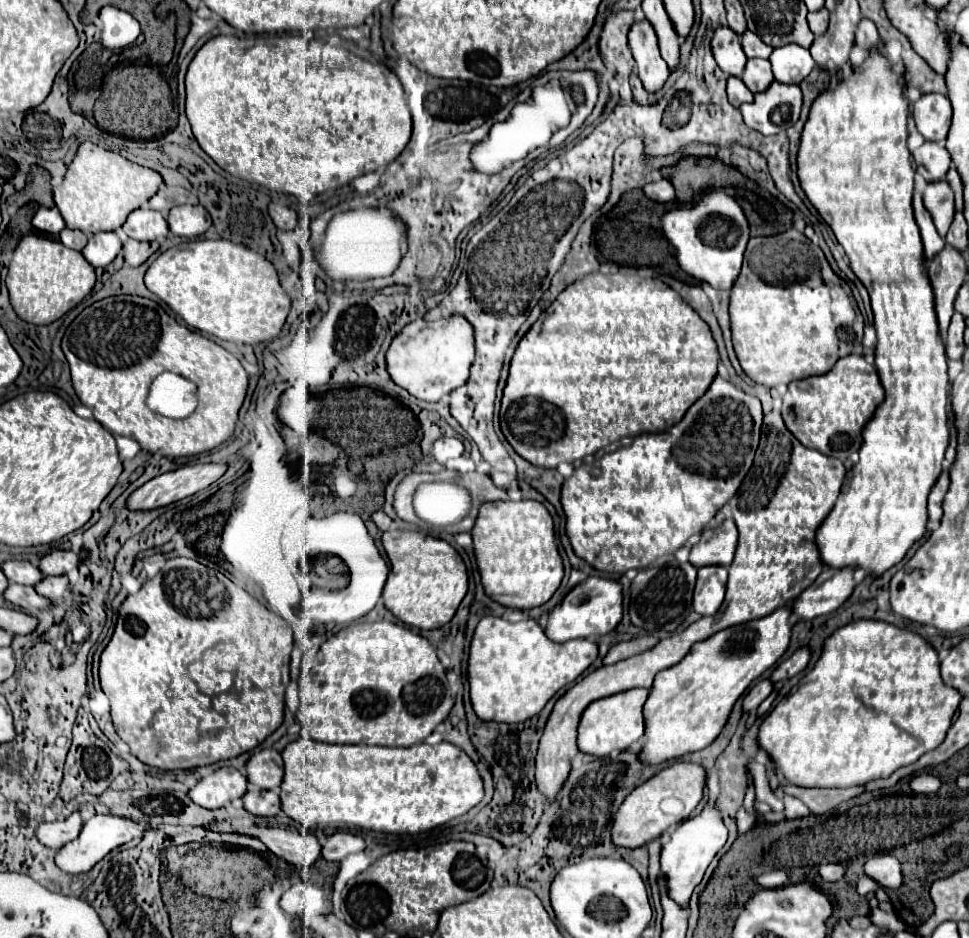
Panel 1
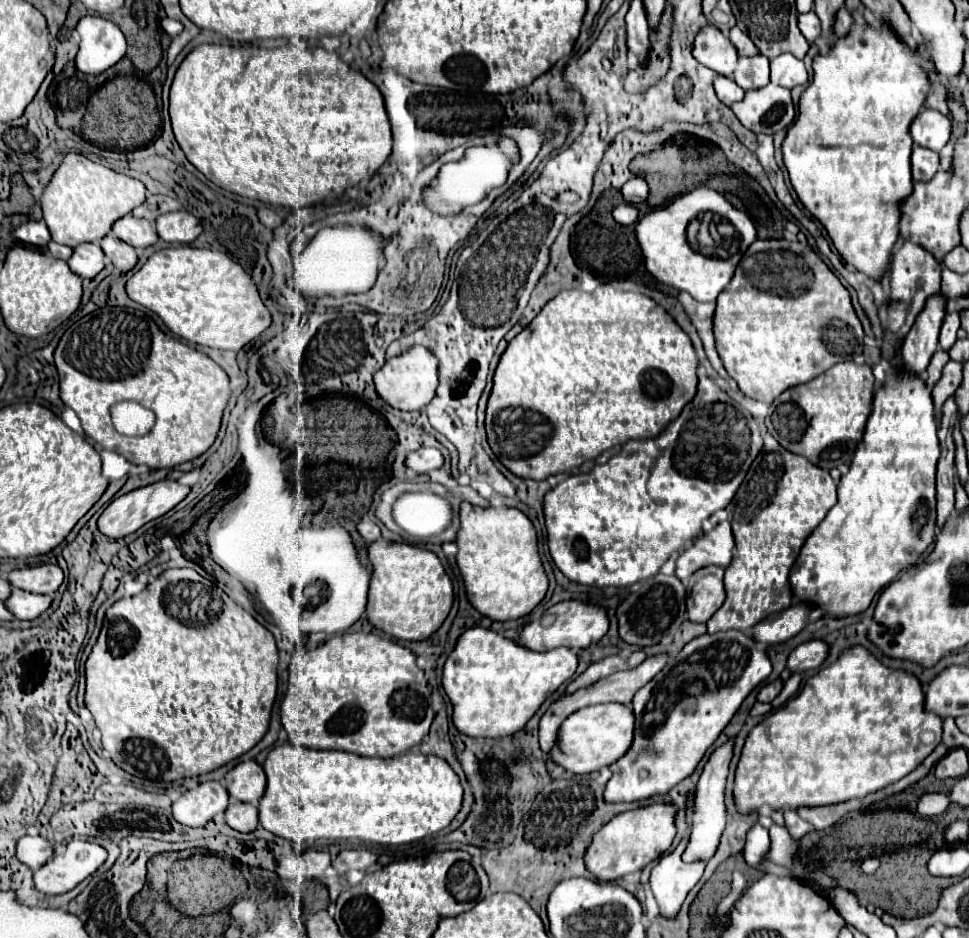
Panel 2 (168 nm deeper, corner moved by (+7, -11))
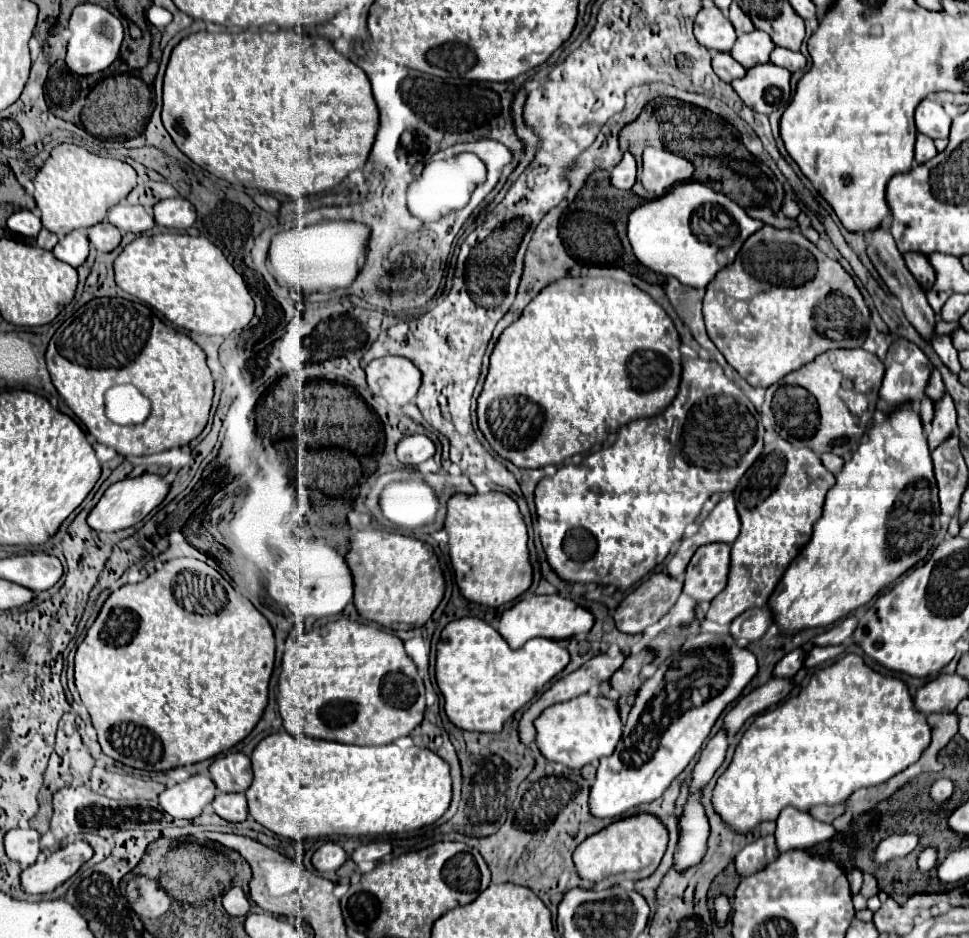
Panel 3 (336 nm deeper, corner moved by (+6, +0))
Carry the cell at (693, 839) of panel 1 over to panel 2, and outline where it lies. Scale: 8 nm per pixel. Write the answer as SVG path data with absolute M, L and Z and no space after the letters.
M730 737L724 745L716 747L714 753L710 755L708 763L704 765L704 771L698 781L698 805L694 807L694 821L692 821L692 833L690 833L690 843L686 847L686 861L696 861L698 857L706 857L706 861L712 857L714 847L718 847L722 829L726 825L726 807L724 807L724 785L726 785L726 775L728 775L728 765L732 759L732 749L734 749L734 737Z

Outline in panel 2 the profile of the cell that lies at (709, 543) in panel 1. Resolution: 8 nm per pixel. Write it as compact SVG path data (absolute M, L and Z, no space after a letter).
M722 521L712 531L702 533L690 549L680 553L680 557L676 559L676 577L680 581L686 581L694 571L706 565L728 567L732 561L732 549L734 535L730 523Z

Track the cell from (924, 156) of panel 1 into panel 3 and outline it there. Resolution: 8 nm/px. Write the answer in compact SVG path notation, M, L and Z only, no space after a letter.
M917 134L917 142L915 142L915 162L917 164L923 164L923 162L931 160L935 154L937 154L937 150L935 150L933 140L927 138L927 136L923 136L923 134Z

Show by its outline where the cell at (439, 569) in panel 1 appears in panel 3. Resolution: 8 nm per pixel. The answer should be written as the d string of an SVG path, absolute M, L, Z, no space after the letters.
M363 530L351 536L351 546L347 552L347 564L351 566L355 582L355 606L365 620L373 620L383 628L419 628L425 626L435 608L441 604L445 594L445 578L433 548L413 536L393 534L383 530Z

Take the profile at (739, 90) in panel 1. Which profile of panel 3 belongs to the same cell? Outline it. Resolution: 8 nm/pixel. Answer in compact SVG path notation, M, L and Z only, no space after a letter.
M711 52L711 54L713 54L713 70L723 82L731 84L735 78L743 78L745 68L739 62L735 62L729 54L723 52Z

